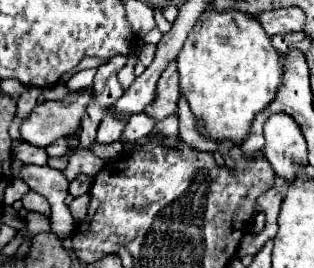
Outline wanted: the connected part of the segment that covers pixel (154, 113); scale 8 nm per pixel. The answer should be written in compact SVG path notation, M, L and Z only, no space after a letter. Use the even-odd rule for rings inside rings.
M176 61L168 63L168 67L164 69L164 73L158 79L158 89L156 89L156 99L146 107L146 115L162 121L164 117L176 113L176 105L178 105L178 97L180 97L180 87L178 87L178 67Z

